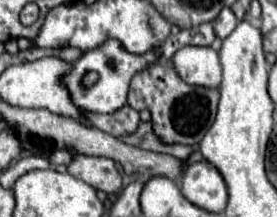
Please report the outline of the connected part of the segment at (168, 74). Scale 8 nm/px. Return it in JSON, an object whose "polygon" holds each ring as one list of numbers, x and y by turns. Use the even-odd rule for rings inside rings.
{"polygon":[[152,63,148,69,136,73,130,81,128,105,146,105,152,113,154,133,166,143,182,143,182,145,198,145,216,117,220,93,218,89,208,87,192,87,184,83,172,65]]}

